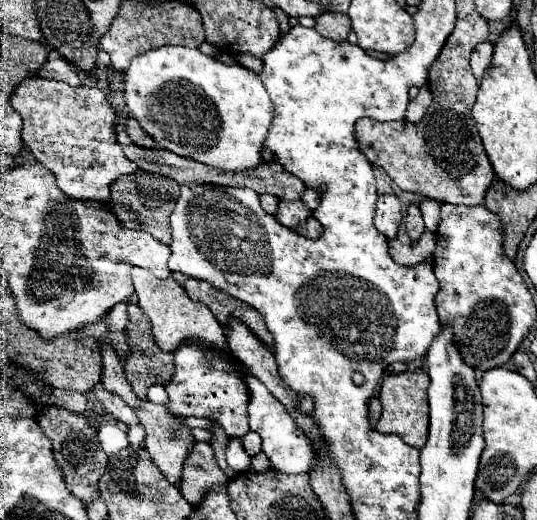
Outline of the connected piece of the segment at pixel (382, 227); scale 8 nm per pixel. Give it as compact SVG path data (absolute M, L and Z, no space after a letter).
M379 196L377 200L377 212L375 212L375 228L387 236L389 240L393 240L397 236L397 228L401 224L403 216L401 216L401 204L397 200L397 196Z

